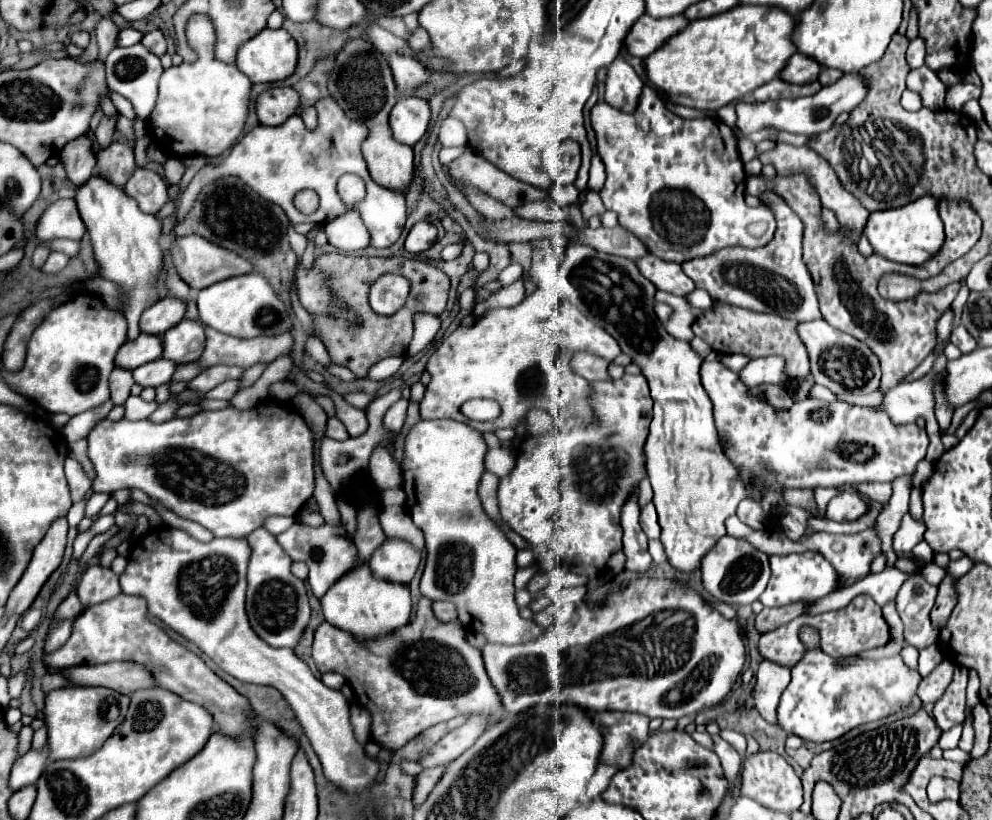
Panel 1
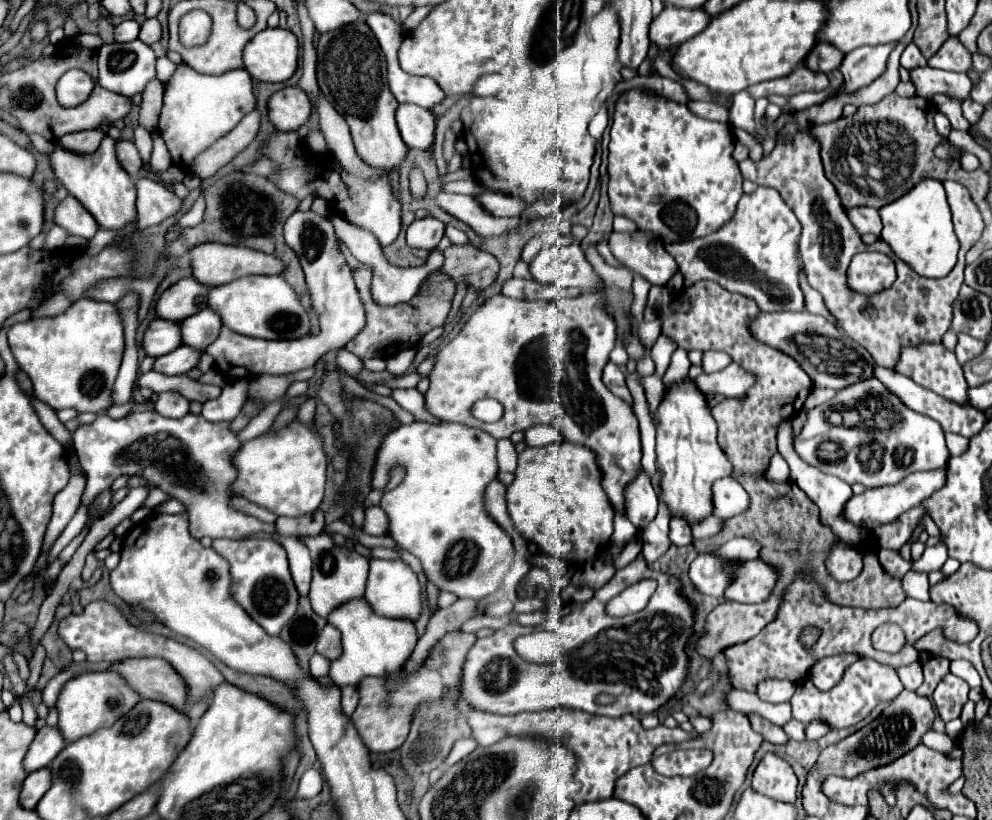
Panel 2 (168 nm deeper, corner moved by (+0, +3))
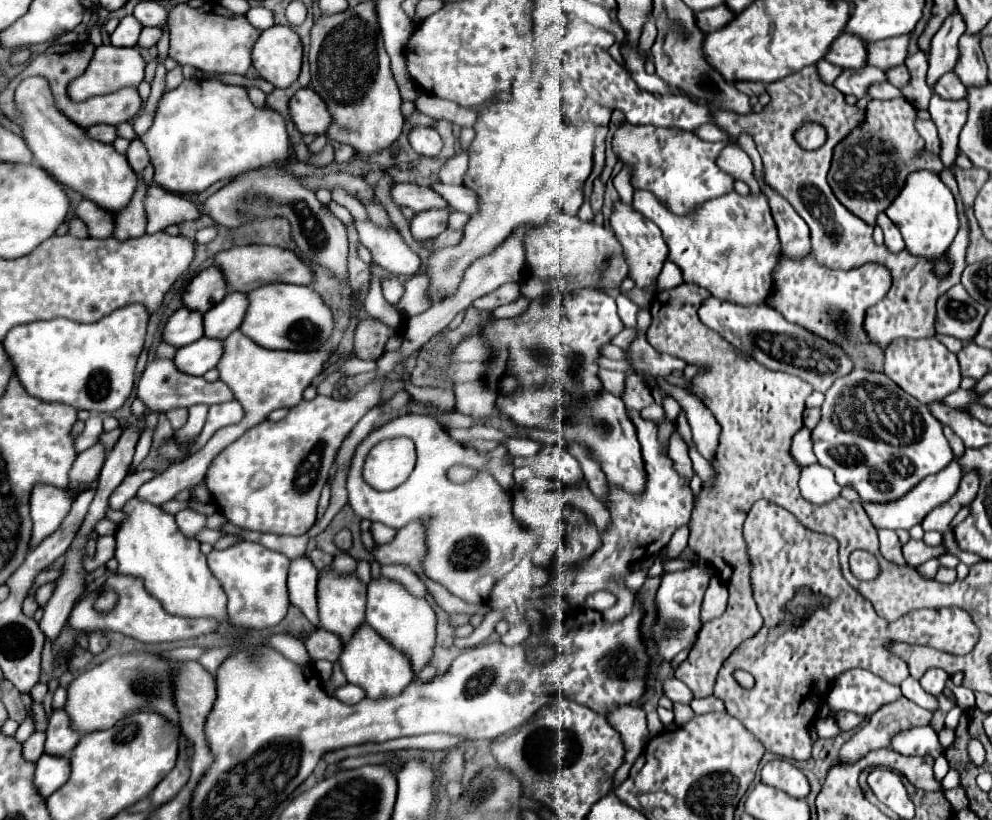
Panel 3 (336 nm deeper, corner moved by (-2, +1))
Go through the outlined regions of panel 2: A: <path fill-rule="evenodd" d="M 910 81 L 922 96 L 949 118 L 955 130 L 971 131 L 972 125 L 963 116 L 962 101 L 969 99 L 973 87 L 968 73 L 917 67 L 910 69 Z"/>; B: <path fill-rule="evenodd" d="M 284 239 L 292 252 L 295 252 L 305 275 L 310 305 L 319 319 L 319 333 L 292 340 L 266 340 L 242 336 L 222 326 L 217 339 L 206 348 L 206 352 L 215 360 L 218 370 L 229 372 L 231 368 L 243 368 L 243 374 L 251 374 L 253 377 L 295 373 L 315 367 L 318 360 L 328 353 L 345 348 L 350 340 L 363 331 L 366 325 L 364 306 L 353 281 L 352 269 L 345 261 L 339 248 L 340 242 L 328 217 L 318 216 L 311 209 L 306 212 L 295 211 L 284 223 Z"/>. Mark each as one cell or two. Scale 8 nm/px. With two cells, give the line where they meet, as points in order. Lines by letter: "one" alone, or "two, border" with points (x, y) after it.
A: two, border (961, 102), (944, 94), (937, 94), (930, 103)
B: one

